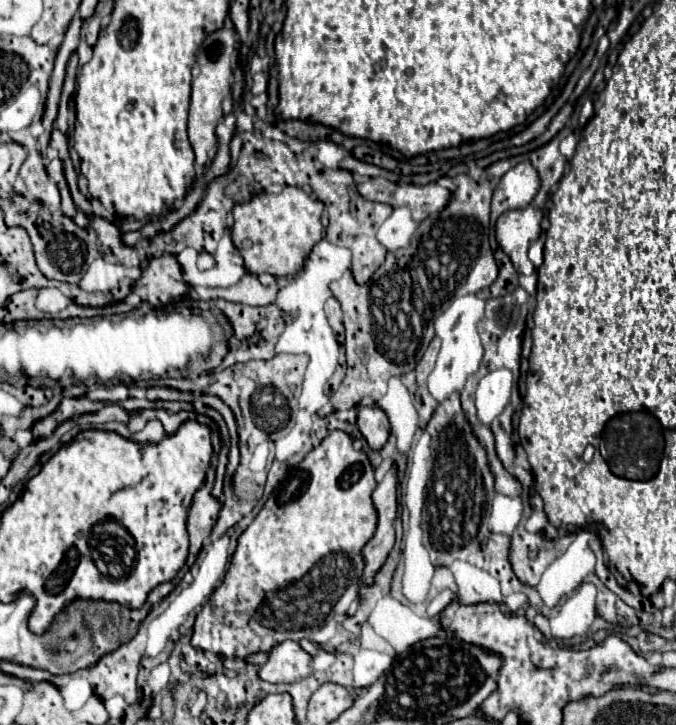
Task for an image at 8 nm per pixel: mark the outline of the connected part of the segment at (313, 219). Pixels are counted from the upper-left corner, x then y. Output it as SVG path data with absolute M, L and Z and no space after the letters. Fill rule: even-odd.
M284 188L280 194L262 192L250 202L234 206L236 224L232 228L232 240L240 248L248 272L256 276L290 276L298 272L312 252L312 246L322 240L322 210L324 204L308 196L302 188ZM246 240L254 246L244 246Z

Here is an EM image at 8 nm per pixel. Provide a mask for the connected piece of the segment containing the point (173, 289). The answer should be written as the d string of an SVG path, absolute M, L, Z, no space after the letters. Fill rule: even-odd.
M162 256L148 262L142 270L142 278L136 282L134 292L154 308L168 306L176 300L184 300L188 294L188 282L184 280L182 266L174 256Z

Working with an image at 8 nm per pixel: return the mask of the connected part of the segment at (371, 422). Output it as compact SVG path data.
M358 404L358 428L370 448L380 450L390 434L390 424L386 412L376 404Z

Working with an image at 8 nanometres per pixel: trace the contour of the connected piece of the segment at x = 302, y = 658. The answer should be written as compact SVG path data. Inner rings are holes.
M286 640L270 650L268 662L260 670L260 678L268 682L296 682L312 674L312 656L298 642Z

